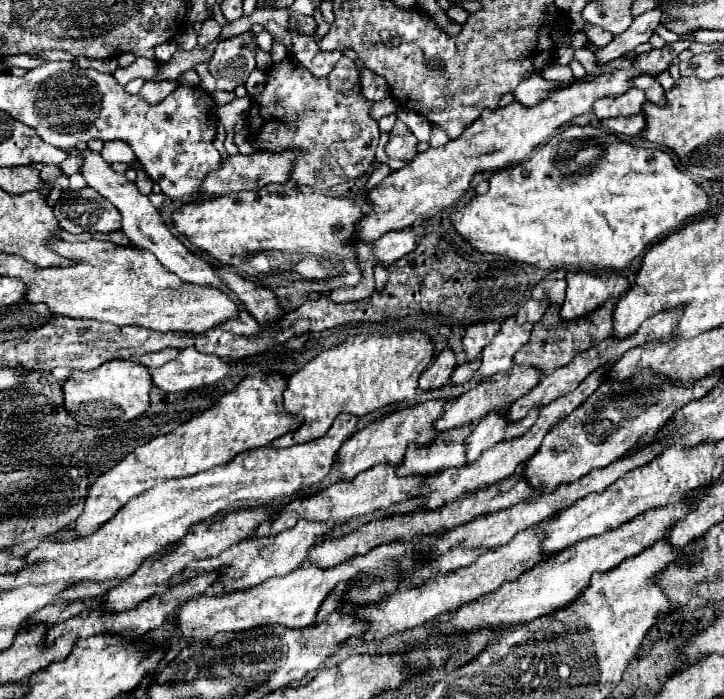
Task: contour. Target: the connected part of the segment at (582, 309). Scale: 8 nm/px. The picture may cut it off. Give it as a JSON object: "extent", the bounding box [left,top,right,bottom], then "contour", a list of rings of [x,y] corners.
{"extent":[561,272,629,320],"contour":[[[567,272],[567,296],[561,306],[563,320],[575,320],[597,310],[611,298],[619,298],[629,290],[623,276],[591,276],[585,272]]]}

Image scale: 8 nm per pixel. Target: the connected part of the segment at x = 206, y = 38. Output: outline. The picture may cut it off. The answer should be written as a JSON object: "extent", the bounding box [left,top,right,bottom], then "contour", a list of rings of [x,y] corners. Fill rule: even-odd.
{"extent":[197,18,221,46],"contour":[[[213,18],[205,20],[203,22],[203,28],[199,32],[199,38],[197,38],[199,40],[199,46],[207,46],[207,44],[215,42],[219,38],[219,34],[221,34],[221,26]]]}

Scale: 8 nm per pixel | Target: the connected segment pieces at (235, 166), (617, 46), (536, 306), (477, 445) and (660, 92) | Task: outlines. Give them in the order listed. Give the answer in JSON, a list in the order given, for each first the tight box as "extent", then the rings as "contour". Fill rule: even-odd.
[{"extent":[201,152,295,196],"contour":[[[253,152],[249,156],[243,154],[235,154],[229,156],[227,160],[223,160],[221,168],[217,172],[207,174],[203,186],[201,186],[201,194],[203,196],[225,196],[229,192],[241,192],[241,190],[259,190],[267,184],[287,184],[287,172],[291,172],[291,162],[295,162],[295,152],[287,152],[287,154],[259,154]]]},{"extent":[595,6,659,64],"contour":[[[655,6],[653,10],[641,14],[641,16],[635,16],[633,24],[619,36],[615,36],[605,48],[601,48],[595,56],[597,56],[597,62],[599,64],[605,64],[613,58],[619,58],[631,50],[635,50],[639,44],[643,42],[649,42],[653,30],[659,26],[659,6]]]},{"extent":[517,298,549,324],"contour":[[[543,298],[543,300],[527,300],[527,302],[519,308],[519,312],[517,312],[517,322],[519,322],[519,324],[521,324],[521,322],[531,322],[531,324],[539,322],[541,316],[545,314],[547,306],[549,306],[549,302],[545,302],[545,300],[547,300],[547,298]]]},{"extent":[467,412,509,462],"contour":[[[497,412],[487,414],[467,438],[467,462],[475,462],[487,446],[501,442],[507,430],[509,430],[509,424],[503,414],[497,414]]]},{"extent":[633,74,667,106],"contour":[[[639,74],[639,76],[635,76],[633,86],[635,86],[635,88],[641,88],[641,90],[645,92],[645,96],[647,96],[649,102],[653,102],[653,104],[657,104],[657,106],[667,106],[665,90],[663,90],[661,84],[655,80],[655,76]]]}]

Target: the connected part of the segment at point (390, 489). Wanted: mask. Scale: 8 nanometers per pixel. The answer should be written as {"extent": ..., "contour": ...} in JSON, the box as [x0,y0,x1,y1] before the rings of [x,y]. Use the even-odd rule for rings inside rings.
{"extent":[269,464,423,534],"contour":[[[377,464],[377,466],[373,466],[373,468],[369,468],[369,470],[361,472],[361,474],[357,474],[349,482],[335,482],[327,490],[321,490],[317,494],[311,494],[311,496],[299,500],[299,504],[297,504],[295,510],[283,510],[283,512],[279,512],[275,516],[275,522],[269,522],[271,524],[271,534],[283,532],[287,528],[293,528],[297,520],[307,520],[307,522],[329,522],[329,520],[333,520],[337,524],[343,524],[349,518],[371,514],[371,512],[381,510],[381,508],[385,510],[385,508],[389,508],[389,504],[405,500],[405,494],[407,496],[421,494],[421,482],[423,482],[421,476],[399,478],[391,466]]]}

